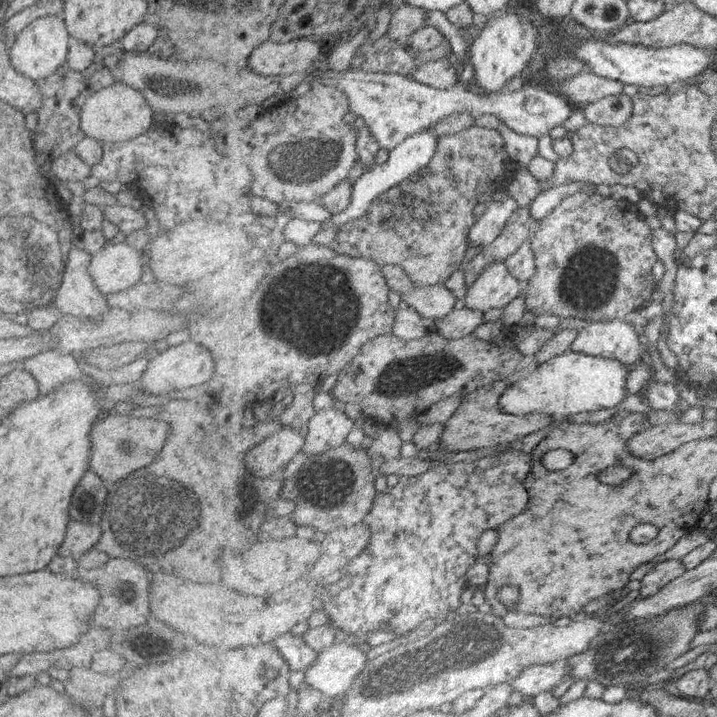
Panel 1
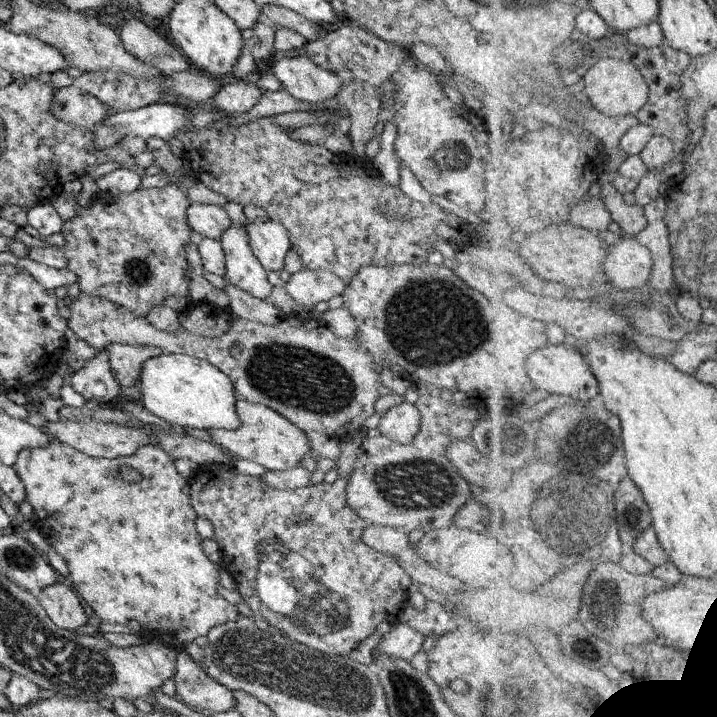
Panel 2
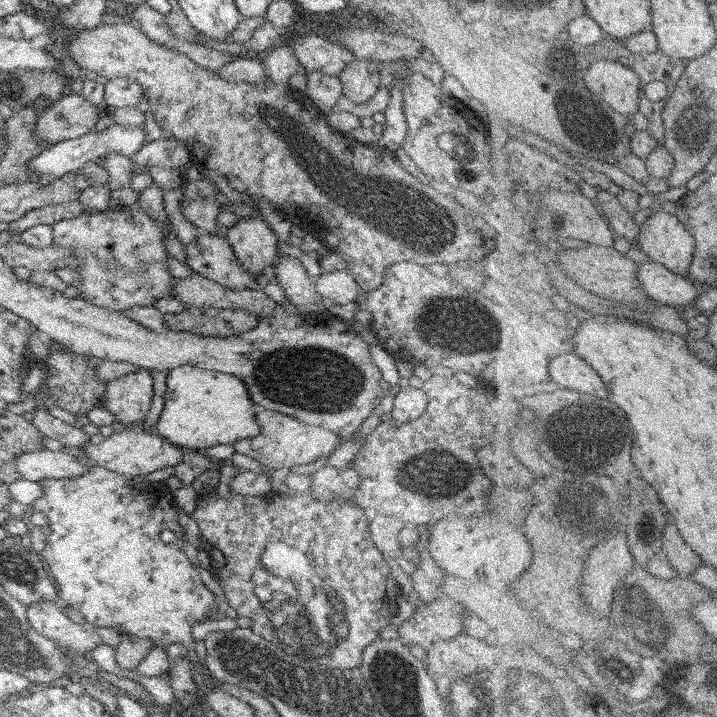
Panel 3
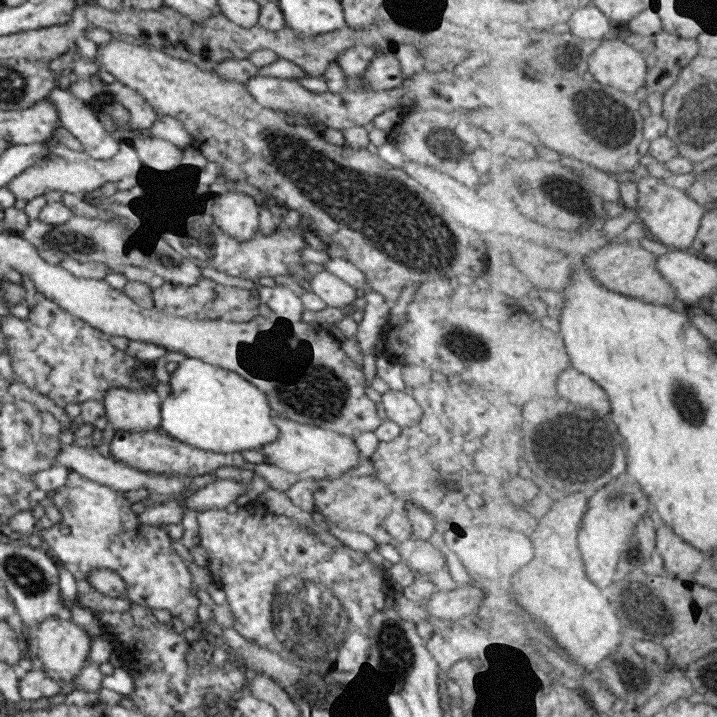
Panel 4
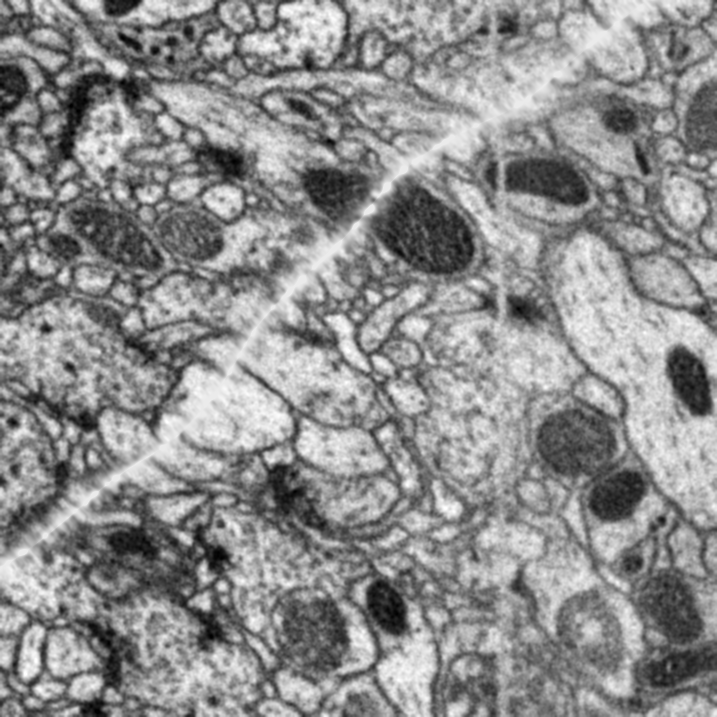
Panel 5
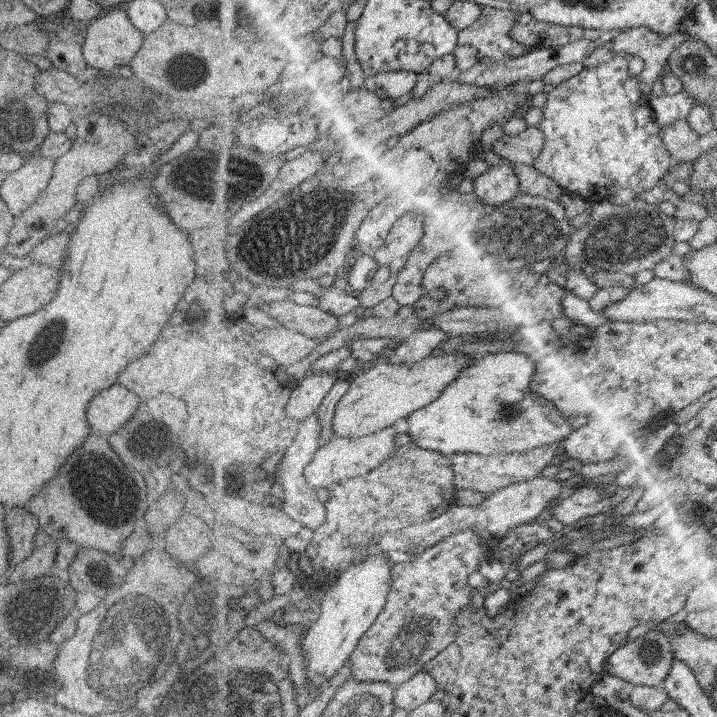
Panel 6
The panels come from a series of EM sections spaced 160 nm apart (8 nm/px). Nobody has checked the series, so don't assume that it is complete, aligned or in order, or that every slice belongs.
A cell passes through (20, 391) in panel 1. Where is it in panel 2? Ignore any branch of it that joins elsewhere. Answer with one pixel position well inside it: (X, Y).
(716, 375)

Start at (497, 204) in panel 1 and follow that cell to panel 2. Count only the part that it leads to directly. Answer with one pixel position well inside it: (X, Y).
(269, 241)

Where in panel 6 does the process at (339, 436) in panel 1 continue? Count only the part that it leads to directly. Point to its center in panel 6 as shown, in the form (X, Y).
(305, 399)

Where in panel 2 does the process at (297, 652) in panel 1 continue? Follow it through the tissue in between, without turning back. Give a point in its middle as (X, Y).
(433, 620)

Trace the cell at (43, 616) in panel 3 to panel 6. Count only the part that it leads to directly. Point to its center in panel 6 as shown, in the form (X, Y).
(647, 661)

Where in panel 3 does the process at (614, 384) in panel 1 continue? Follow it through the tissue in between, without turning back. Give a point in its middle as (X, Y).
(203, 410)

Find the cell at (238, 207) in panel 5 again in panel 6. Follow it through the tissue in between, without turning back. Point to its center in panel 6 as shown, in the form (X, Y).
(500, 184)

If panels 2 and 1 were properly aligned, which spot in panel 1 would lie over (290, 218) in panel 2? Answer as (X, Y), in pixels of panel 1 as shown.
(438, 219)

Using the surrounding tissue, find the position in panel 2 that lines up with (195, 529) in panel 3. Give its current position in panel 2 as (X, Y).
(199, 526)

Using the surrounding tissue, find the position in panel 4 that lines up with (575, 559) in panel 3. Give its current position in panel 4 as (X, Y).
(565, 560)

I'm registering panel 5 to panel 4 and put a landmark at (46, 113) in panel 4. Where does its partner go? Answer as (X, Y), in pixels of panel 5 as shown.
(41, 117)

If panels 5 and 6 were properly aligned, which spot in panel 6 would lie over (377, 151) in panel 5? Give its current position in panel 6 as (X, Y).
(336, 141)

